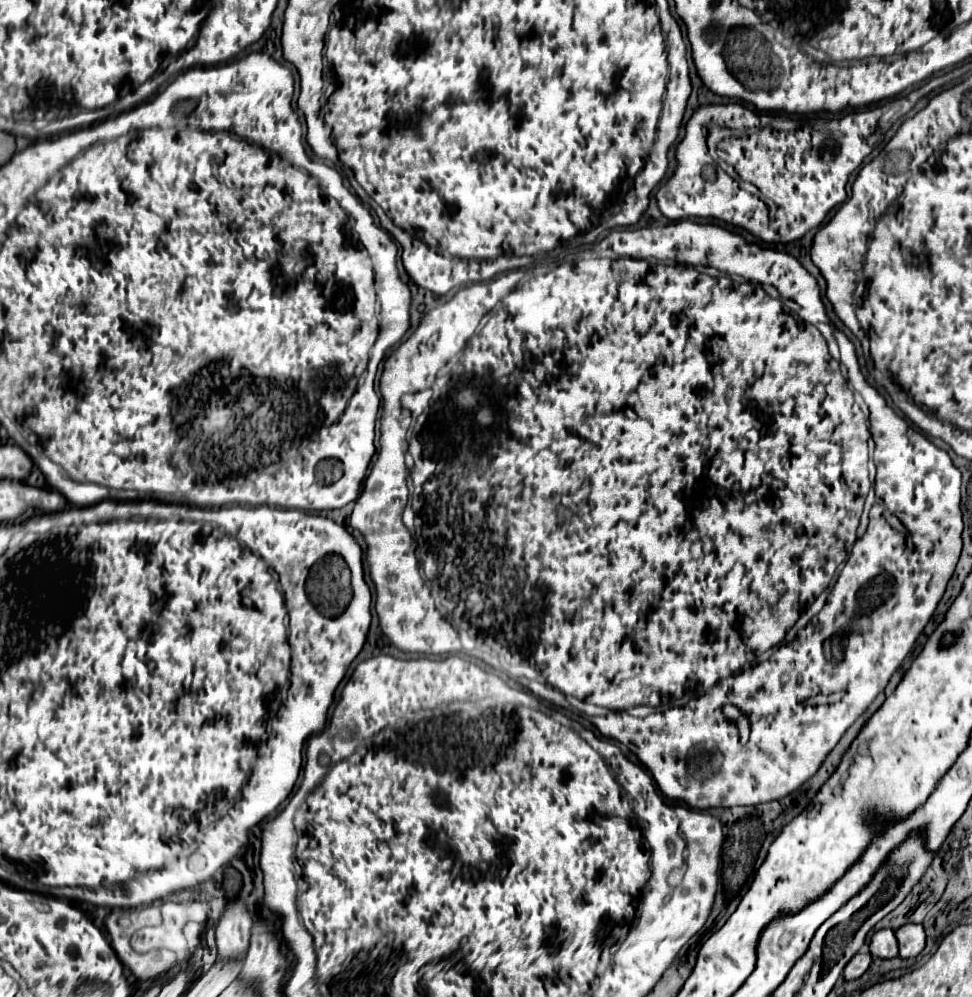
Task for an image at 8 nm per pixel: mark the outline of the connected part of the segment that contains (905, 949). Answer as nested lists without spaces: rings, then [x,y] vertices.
[[[907,923],[895,931],[899,941],[899,957],[913,959],[917,957],[925,947],[925,931],[921,925]]]

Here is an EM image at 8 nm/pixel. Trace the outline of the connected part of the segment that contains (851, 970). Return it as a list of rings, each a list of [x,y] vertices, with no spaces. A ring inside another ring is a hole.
[[[857,953],[857,955],[845,965],[845,979],[857,979],[857,977],[861,977],[861,975],[869,969],[871,961],[873,961],[871,953]]]

